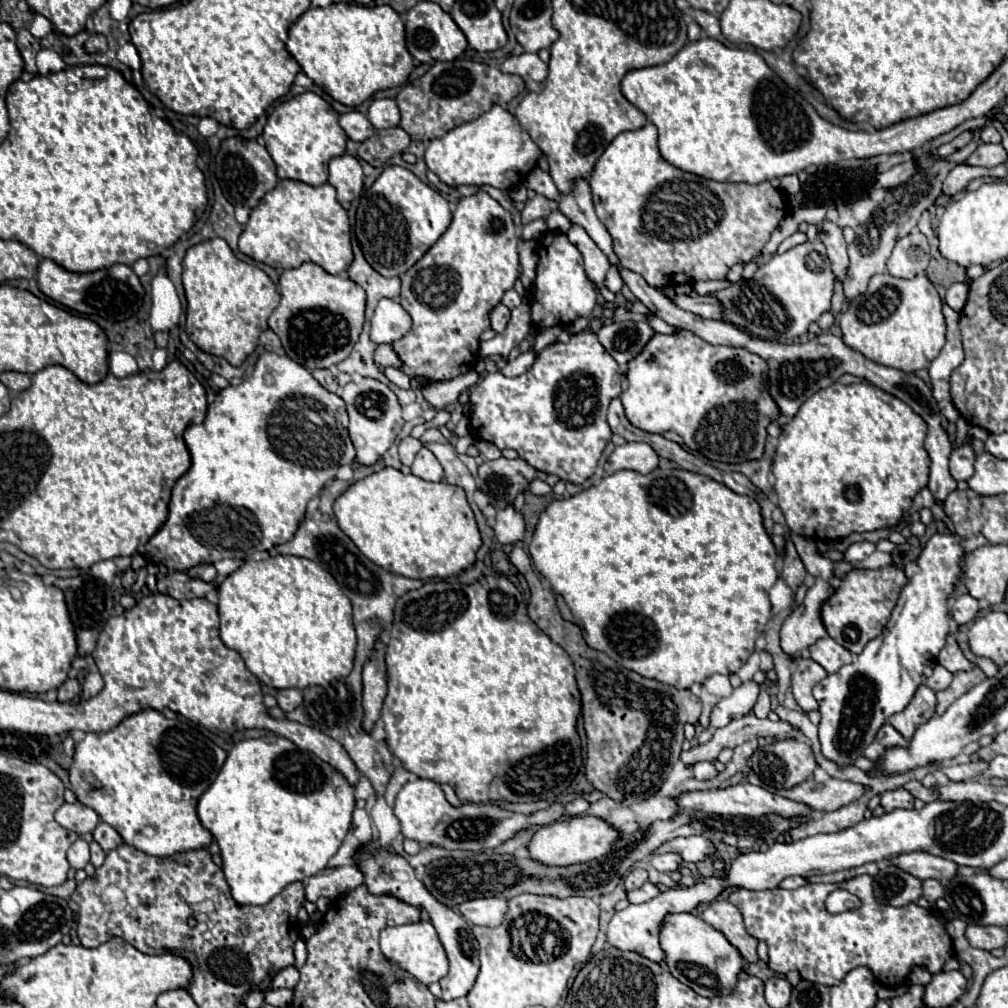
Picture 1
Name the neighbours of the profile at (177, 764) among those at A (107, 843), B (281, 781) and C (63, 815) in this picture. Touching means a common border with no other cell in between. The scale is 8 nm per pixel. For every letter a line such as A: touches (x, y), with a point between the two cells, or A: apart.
A: touches (113, 828)
B: touches (201, 796)
C: touches (91, 808)

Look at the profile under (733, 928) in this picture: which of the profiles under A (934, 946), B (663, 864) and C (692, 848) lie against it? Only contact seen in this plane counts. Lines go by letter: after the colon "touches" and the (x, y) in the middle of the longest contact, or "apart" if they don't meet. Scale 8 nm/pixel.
A: touches (742, 919)
B: apart
C: apart

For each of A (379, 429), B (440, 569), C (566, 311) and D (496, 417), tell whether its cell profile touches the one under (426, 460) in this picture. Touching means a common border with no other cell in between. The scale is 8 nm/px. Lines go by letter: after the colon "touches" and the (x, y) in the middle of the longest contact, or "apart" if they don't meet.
A: apart
B: touches (424, 478)
C: apart
D: apart

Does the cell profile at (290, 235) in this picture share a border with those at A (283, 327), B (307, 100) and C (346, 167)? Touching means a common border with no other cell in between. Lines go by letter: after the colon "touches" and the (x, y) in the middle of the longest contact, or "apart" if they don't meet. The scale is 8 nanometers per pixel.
A: touches (315, 264)
B: touches (303, 182)
C: touches (336, 193)

